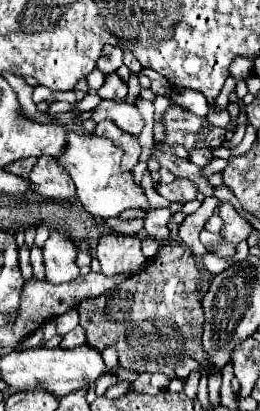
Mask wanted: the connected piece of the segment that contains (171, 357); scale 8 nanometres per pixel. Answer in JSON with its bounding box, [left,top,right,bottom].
[77,245,205,375]

